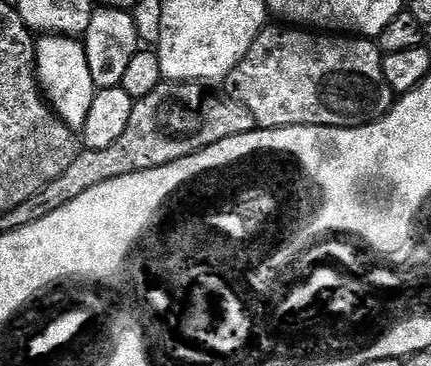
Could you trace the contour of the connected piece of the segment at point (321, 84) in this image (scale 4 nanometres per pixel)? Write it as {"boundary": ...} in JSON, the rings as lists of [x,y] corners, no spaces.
{"boundary":[[[289,25],[276,26],[266,26],[257,34],[247,57],[243,57],[223,80],[224,94],[239,101],[239,105],[255,117],[258,128],[362,127],[382,119],[393,108],[395,96],[381,68],[383,52],[374,40],[342,37],[337,33],[314,33]]]}

